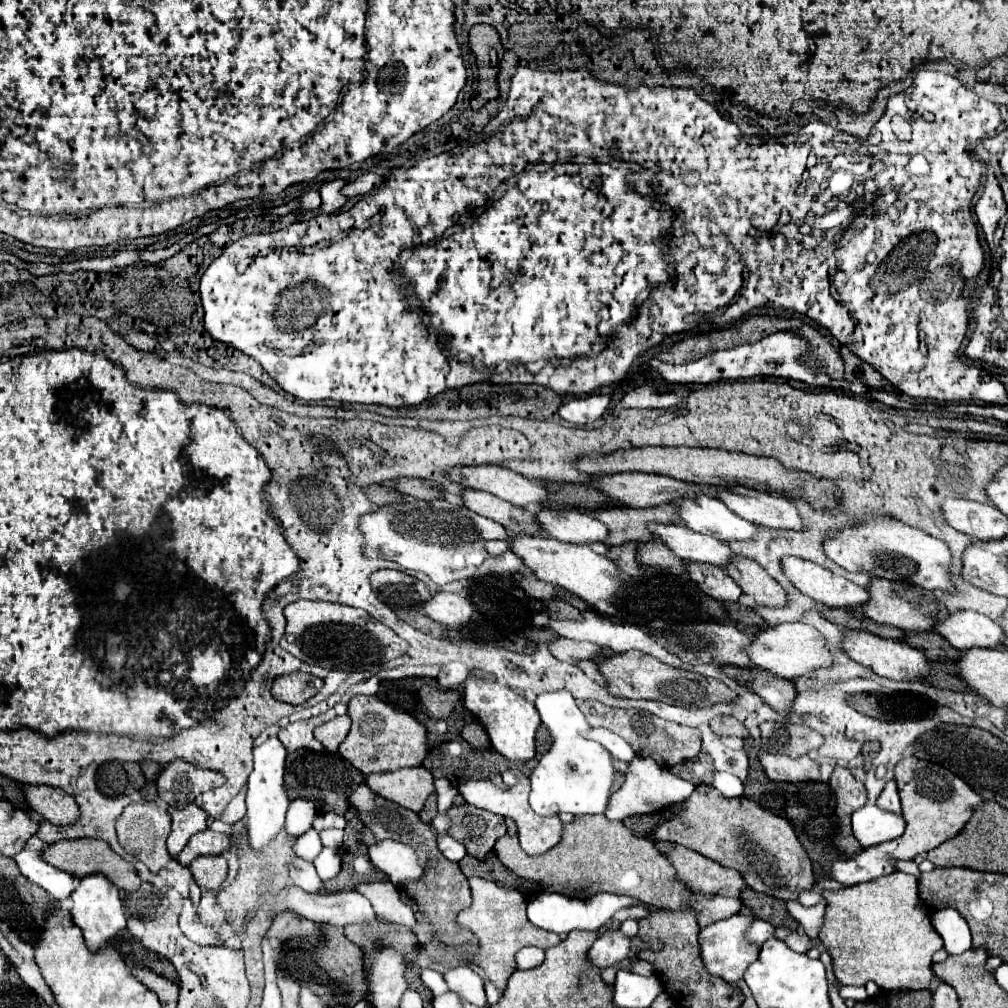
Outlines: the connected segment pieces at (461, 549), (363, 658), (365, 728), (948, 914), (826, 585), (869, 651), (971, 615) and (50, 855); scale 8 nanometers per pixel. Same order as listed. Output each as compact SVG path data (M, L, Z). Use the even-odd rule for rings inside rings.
M404 497L400 503L378 507L376 511L360 517L360 533L364 533L364 557L394 561L408 571L420 571L428 575L438 585L480 575L518 573L524 569L524 563L512 551L496 557L486 553L484 541L508 537L500 523L466 507L450 505L444 499L422 501Z
M296 601L284 607L284 617L286 633L280 639L280 647L308 665L342 669L346 673L374 671L382 663L408 651L404 639L362 609L326 601Z
M374 695L352 697L348 703L348 715L352 719L352 727L348 737L340 745L340 755L364 775L396 771L400 767L418 767L430 751L426 727L418 723L412 715L394 709Z
M952 907L938 909L932 913L930 921L934 929L940 933L940 937L944 939L944 949L950 955L960 955L972 947L968 923L960 917L960 913L956 913L956 909Z
M784 557L780 561L782 573L790 579L790 583L804 595L812 597L818 603L828 607L860 607L868 601L868 591L846 577L834 575L832 571L820 567L818 563Z
M850 629L844 631L842 635L842 651L858 661L860 665L872 669L874 673L894 679L894 681L914 681L924 677L930 671L928 659L924 657L924 653L920 653L918 649L912 649L910 645L906 645L904 641L894 641L894 639L882 639L878 635L866 633L866 631L858 631L858 629Z
M954 611L940 625L936 625L934 631L948 639L950 645L960 651L966 651L970 647L1002 647L1004 639L1002 627L990 617L976 611Z
M82 838L76 839L76 841L58 841L54 845L50 845L46 851L44 851L44 859L58 867L58 869L64 869L68 873L72 873L74 877L84 877L88 873L104 873L108 879L112 879L116 883L118 889L122 891L138 891L138 889L150 889L154 893L154 887L140 881L136 869L132 863L128 863L126 859L122 859L116 851L101 839Z

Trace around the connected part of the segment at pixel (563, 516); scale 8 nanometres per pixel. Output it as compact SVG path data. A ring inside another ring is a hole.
M542 509L536 513L542 533L566 543L600 543L606 539L606 525L588 513L564 511L564 509Z

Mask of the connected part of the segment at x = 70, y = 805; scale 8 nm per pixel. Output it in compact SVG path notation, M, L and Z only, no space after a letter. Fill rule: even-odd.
M24 785L24 797L30 807L54 825L72 825L78 817L78 805L72 795L58 787Z

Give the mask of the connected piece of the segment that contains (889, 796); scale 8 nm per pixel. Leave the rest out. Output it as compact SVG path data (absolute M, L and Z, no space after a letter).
M890 779L886 783L886 787L882 789L880 797L876 799L876 805L882 807L882 809L888 809L892 813L900 813L900 797L898 797L898 787L896 787L894 779Z

